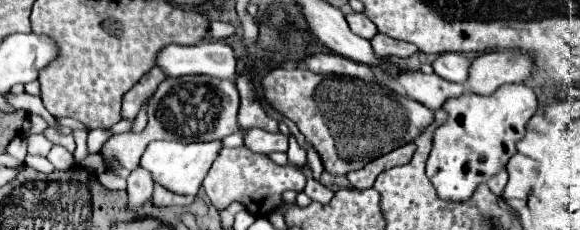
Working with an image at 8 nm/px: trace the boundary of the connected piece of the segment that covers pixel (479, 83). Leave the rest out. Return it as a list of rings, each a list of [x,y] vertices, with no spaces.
[[[491,51],[475,57],[469,67],[471,93],[489,95],[499,85],[523,83],[531,73],[531,61],[517,51]]]

